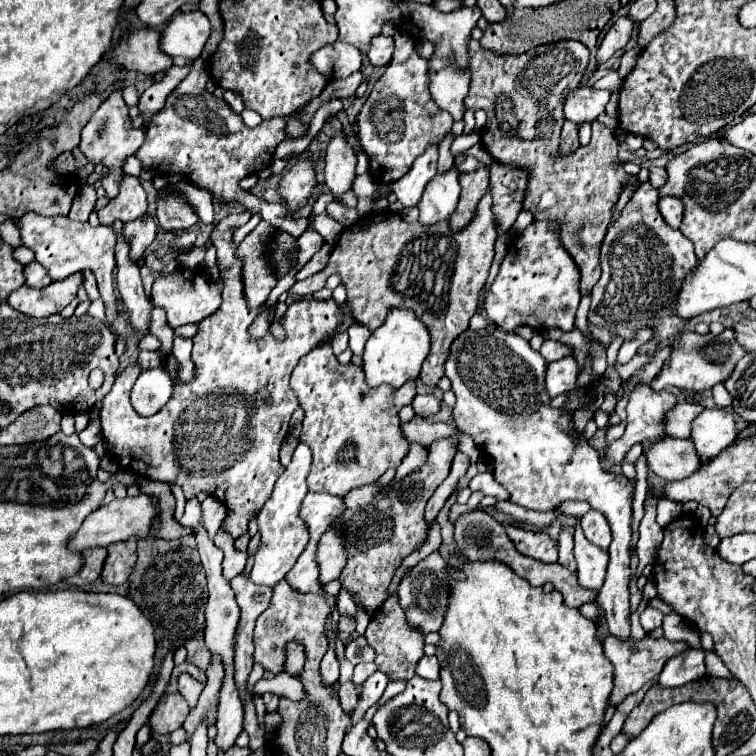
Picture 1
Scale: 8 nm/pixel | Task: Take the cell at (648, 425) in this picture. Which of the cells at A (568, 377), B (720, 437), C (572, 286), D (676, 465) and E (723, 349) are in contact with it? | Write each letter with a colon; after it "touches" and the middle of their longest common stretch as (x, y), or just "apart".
A: apart
B: apart
C: apart
D: touches (657, 439)
E: touches (655, 391)

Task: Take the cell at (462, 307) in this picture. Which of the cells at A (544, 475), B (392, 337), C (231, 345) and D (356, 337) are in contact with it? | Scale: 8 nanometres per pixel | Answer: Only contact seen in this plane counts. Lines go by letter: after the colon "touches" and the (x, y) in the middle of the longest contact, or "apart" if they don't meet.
A: touches (450, 350)
B: touches (421, 320)
C: touches (351, 308)
D: touches (363, 324)

